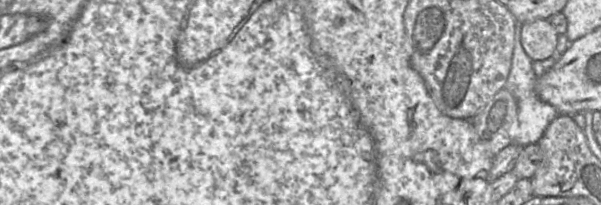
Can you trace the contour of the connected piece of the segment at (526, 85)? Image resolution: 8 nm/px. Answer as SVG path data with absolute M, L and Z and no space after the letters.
M516 21L515 26L515 46L512 57L511 70L505 84L505 88L514 96L518 104L517 122L513 128L513 141L521 147L538 143L549 124L557 118L560 113L550 104L541 100L535 90L537 77L533 70L533 61L525 53L521 44L522 24Z

